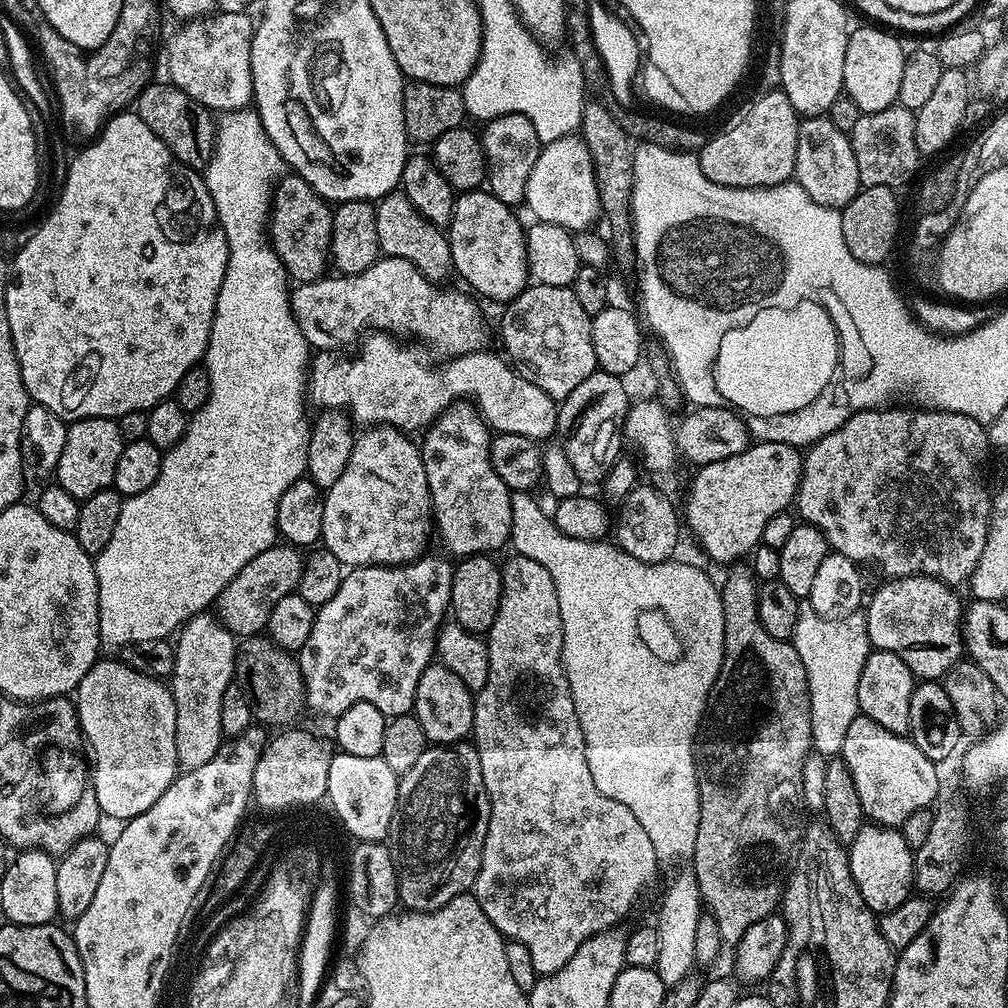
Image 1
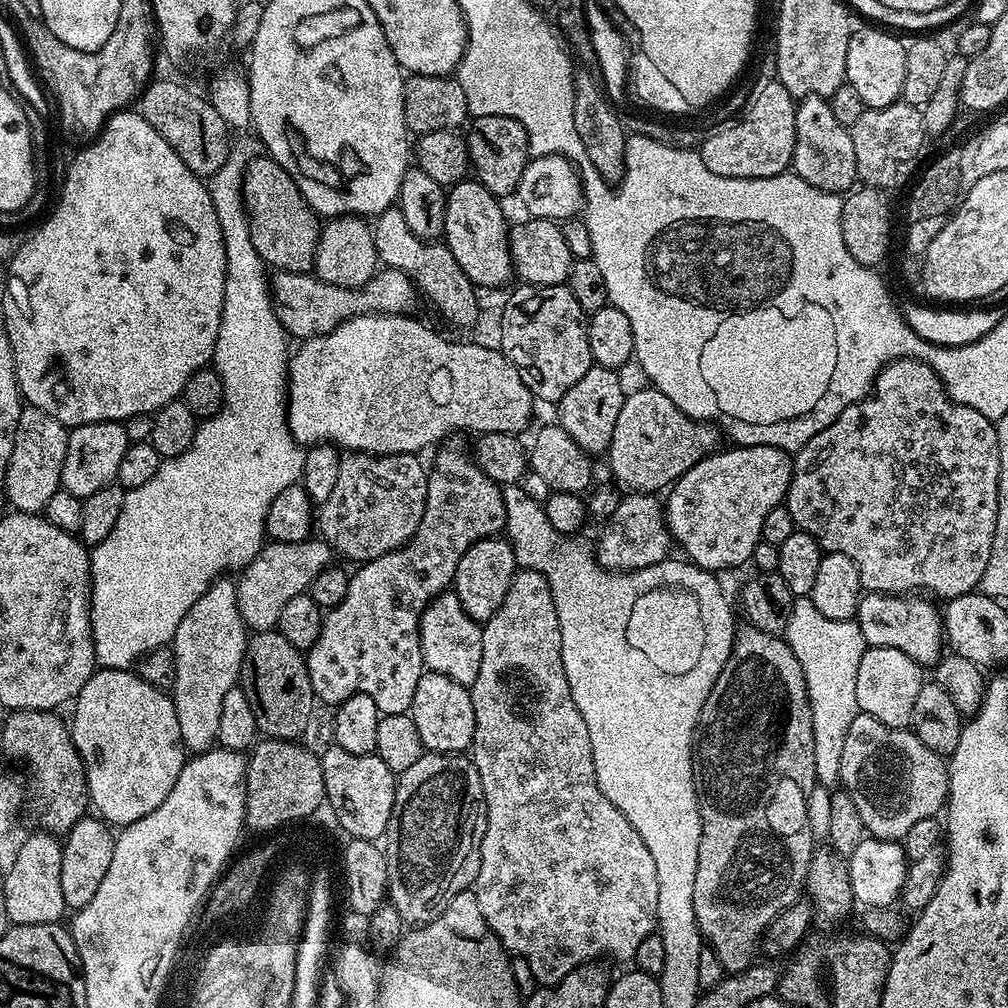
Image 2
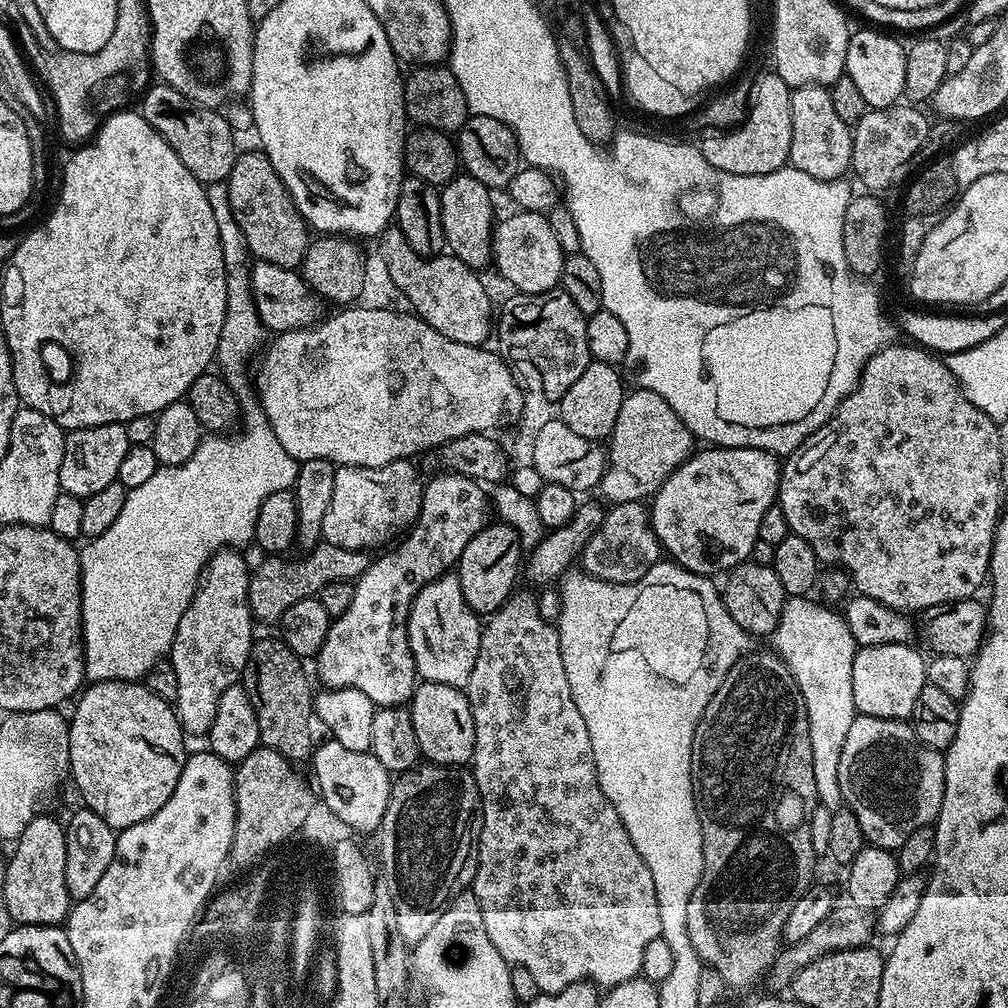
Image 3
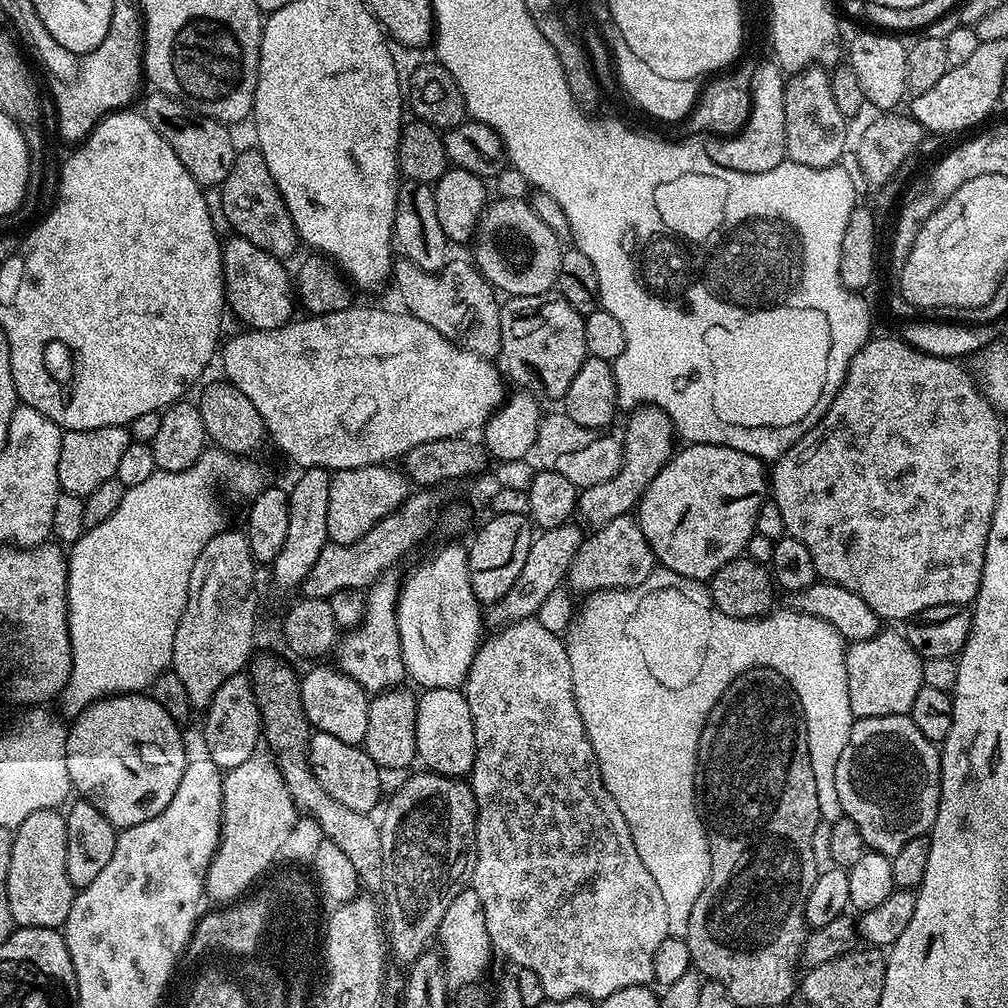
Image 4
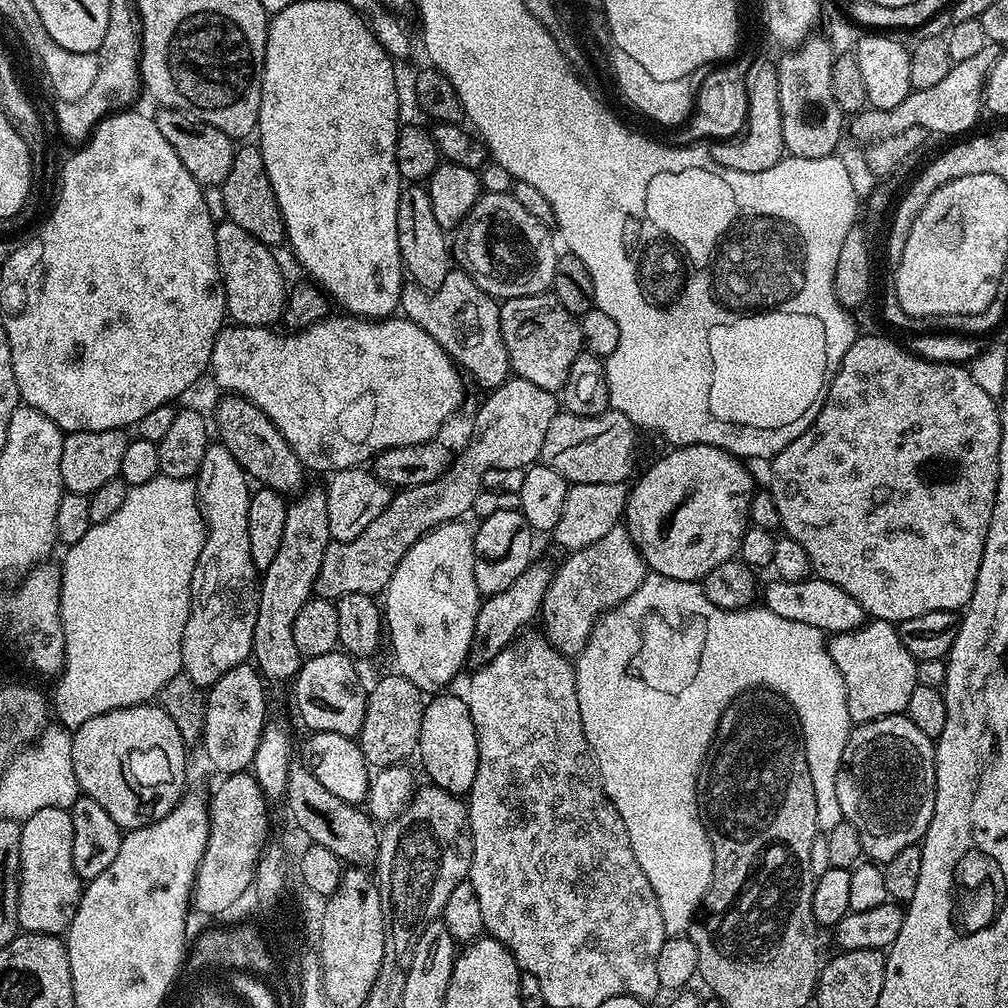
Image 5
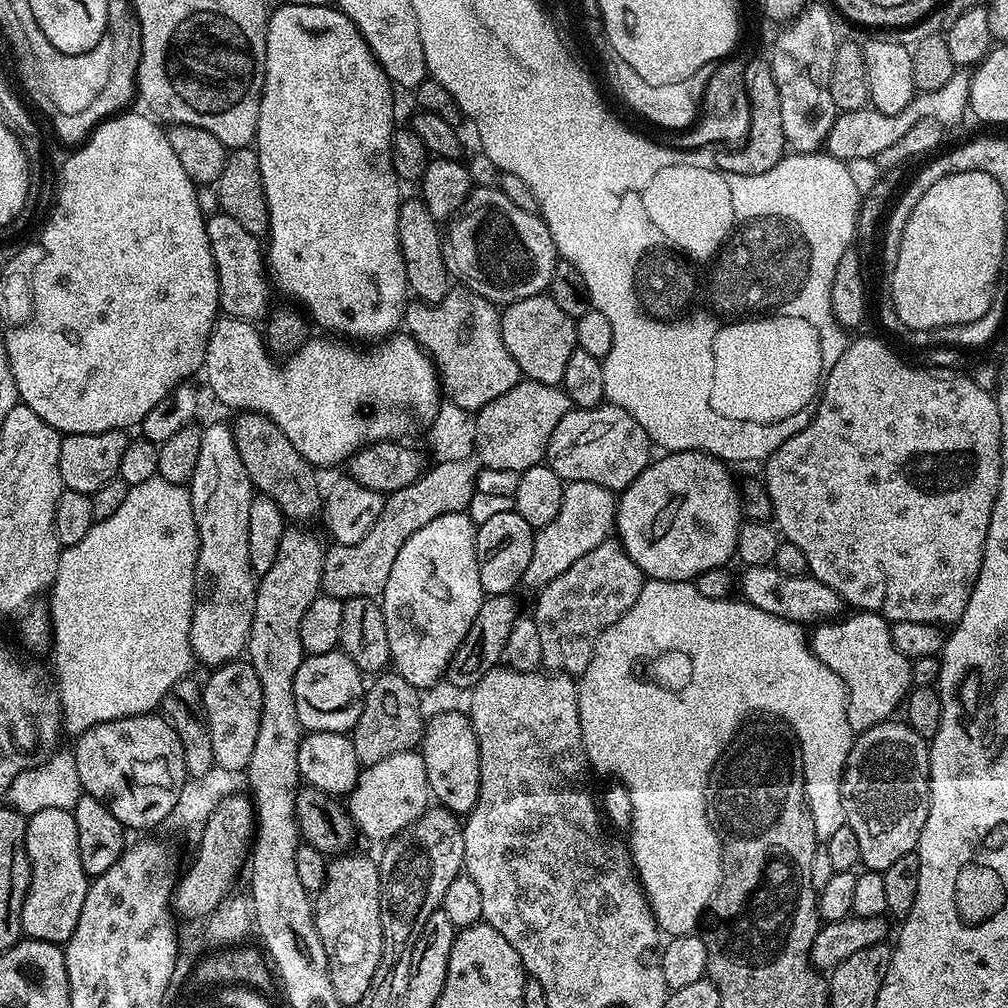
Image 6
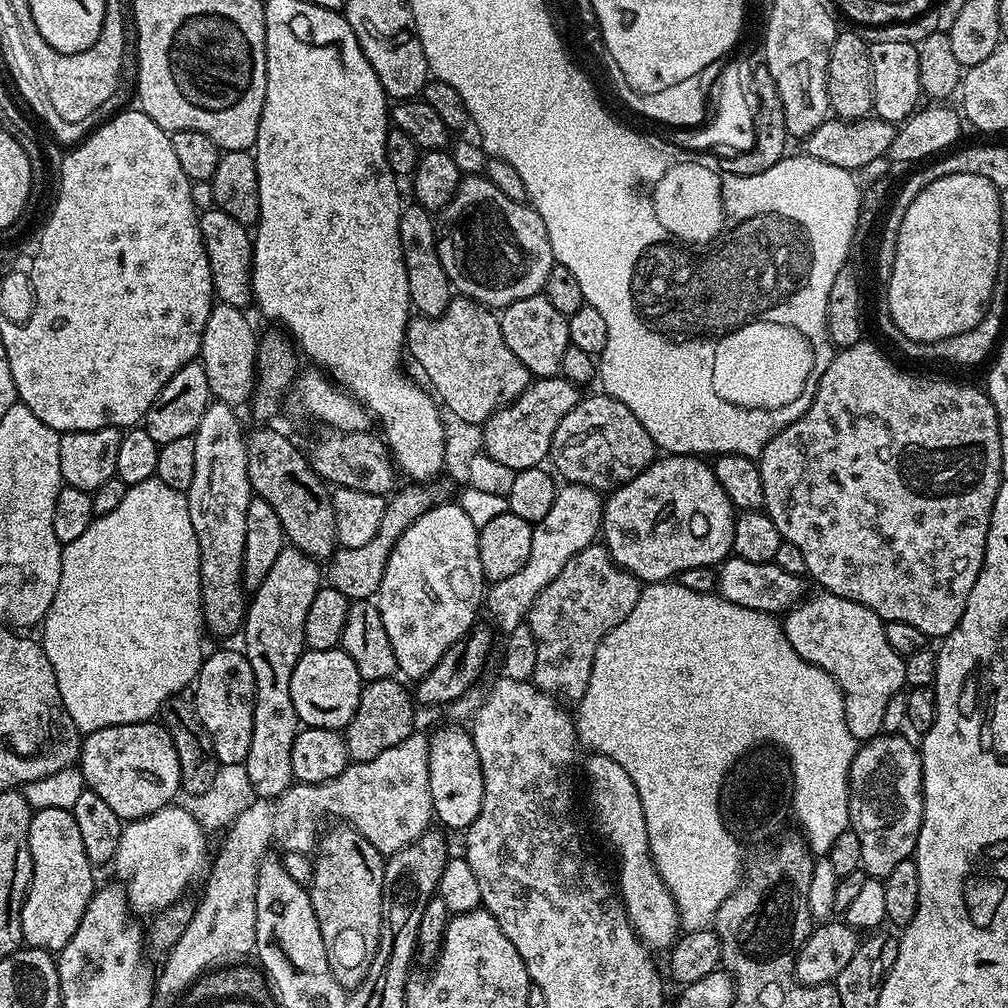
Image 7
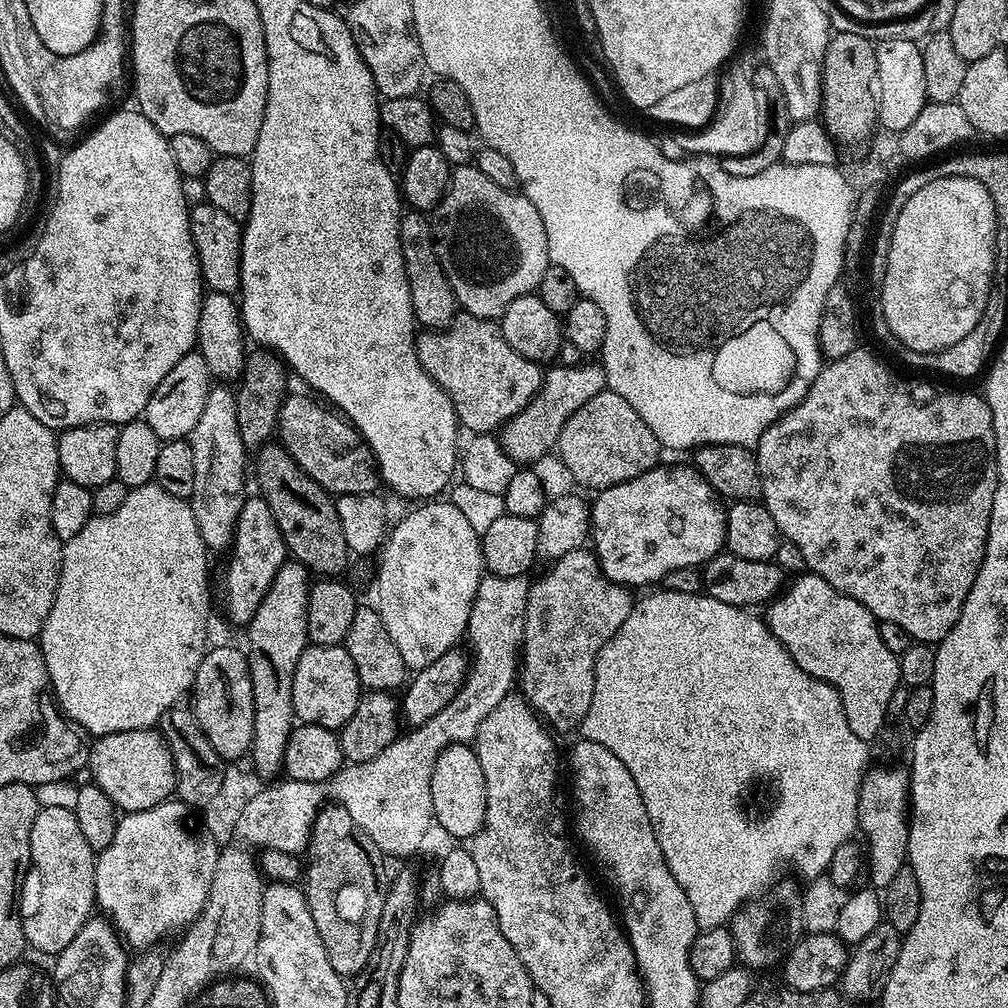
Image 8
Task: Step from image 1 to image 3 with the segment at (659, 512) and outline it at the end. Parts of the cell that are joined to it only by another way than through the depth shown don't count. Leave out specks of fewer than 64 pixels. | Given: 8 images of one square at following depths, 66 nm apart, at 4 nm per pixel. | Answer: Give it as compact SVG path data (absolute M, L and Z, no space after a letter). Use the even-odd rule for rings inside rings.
M635 500L634 502L622 502L611 505L604 513L602 526L586 542L582 557L583 571L588 575L614 582L615 584L629 584L646 570L650 570L652 564L661 563L662 549L660 540L652 529L652 513L647 503Z

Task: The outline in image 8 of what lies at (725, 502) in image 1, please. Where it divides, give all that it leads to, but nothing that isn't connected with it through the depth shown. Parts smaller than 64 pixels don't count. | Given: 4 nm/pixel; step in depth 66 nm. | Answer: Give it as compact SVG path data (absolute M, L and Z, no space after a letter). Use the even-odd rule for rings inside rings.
M657 466L650 469L646 474L642 474L633 480L627 480L621 484L615 484L609 488L603 489L599 493L600 496L596 501L590 504L590 548L594 553L596 561L600 563L600 569L604 572L604 577L613 580L615 584L625 586L633 586L632 584L652 584L663 581L664 575L670 570L678 570L679 568L696 568L708 563L712 557L719 554L725 547L724 543L724 514L725 509L720 508L721 501L718 499L718 493L713 490L706 481L696 471L695 467L688 468L664 468L665 466Z

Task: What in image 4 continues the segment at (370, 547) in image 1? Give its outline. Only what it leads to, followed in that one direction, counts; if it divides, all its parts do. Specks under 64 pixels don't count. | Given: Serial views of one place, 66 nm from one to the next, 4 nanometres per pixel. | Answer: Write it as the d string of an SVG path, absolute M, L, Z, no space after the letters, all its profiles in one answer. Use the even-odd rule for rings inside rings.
M375 464L369 468L347 468L336 472L330 482L330 510L326 514L328 538L333 544L353 544L379 520L400 509L410 495L410 481L403 471Z

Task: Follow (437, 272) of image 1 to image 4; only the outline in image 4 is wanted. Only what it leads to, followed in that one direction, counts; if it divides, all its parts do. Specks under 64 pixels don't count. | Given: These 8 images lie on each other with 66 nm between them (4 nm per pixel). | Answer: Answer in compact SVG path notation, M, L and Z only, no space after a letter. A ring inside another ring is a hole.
M400 258L393 263L391 279L396 280L403 311L422 318L426 326L434 326L452 344L492 358L500 351L500 305L498 293L485 280L475 263L449 259L441 272L431 273L414 266L414 262Z

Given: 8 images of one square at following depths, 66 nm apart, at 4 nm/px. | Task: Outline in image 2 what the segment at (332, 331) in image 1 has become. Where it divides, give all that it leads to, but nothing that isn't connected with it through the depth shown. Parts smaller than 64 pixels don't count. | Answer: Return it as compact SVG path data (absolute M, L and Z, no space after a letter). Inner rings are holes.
M393 268L381 271L364 288L339 288L322 282L315 274L303 272L276 272L270 280L270 291L278 322L282 322L289 337L300 336L301 341L321 332L337 328L343 320L362 316L365 312L408 314L413 311L418 293L415 284L405 272Z

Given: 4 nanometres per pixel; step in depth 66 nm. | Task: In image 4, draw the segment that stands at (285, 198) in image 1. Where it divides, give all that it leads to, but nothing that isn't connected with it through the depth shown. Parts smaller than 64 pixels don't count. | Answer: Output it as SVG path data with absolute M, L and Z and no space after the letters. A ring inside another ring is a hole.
M241 147L234 158L234 166L230 166L230 174L226 174L218 191L222 198L222 214L226 214L229 229L235 235L246 238L246 242L254 242L271 256L285 258L298 245L296 227L290 218L290 210L266 166L266 158L259 147Z

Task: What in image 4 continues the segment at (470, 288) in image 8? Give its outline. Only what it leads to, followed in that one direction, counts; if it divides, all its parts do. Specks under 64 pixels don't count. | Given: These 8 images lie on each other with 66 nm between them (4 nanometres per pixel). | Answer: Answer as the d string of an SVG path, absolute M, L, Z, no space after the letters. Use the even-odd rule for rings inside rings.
M493 199L480 215L475 244L474 263L497 293L508 296L542 296L556 288L562 244L550 226L546 226L546 222L534 214L527 199Z

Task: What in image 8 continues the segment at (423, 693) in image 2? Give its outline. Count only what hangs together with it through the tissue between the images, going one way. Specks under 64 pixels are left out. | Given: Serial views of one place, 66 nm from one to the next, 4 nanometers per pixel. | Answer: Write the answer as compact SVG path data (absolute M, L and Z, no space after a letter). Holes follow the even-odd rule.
M451 744L441 750L430 778L430 794L435 823L456 839L453 841L468 842L479 834L486 818L486 778L482 774L482 762L478 762L475 747Z

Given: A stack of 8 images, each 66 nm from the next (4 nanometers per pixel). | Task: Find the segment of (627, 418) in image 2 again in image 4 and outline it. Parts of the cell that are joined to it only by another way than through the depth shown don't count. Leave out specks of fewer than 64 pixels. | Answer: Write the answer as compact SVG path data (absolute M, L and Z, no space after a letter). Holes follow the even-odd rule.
M641 406L631 409L629 416L632 417L629 418L624 432L622 431L624 457L618 474L614 474L614 478L583 489L578 496L579 519L585 525L592 524L593 529L598 529L619 516L629 515L639 505L640 496L646 490L646 486L654 482L658 470L662 470L665 462L674 455L674 429L672 419L667 414L660 408Z

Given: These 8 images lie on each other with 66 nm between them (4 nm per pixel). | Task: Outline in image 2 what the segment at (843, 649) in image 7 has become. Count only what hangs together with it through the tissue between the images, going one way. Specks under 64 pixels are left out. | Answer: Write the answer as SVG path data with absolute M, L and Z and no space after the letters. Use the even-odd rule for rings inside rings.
M890 646L881 648L865 647L858 662L858 679L854 686L856 707L863 715L878 718L891 728L908 728L914 714L914 702L918 690L926 683L925 669L910 654L894 650Z

